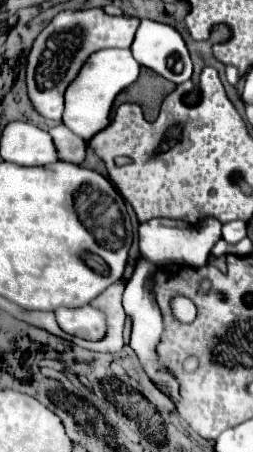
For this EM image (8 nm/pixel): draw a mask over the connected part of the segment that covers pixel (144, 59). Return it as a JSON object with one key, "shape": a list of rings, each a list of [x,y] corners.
{"shape":[[[141,19],[139,29],[135,33],[135,41],[131,45],[131,51],[133,51],[133,57],[141,65],[151,67],[155,73],[159,73],[161,77],[165,77],[165,79],[169,79],[173,83],[183,83],[183,81],[191,79],[193,65],[191,65],[187,45],[185,45],[181,33],[171,25],[157,23],[157,21],[151,21],[151,19]]]}

